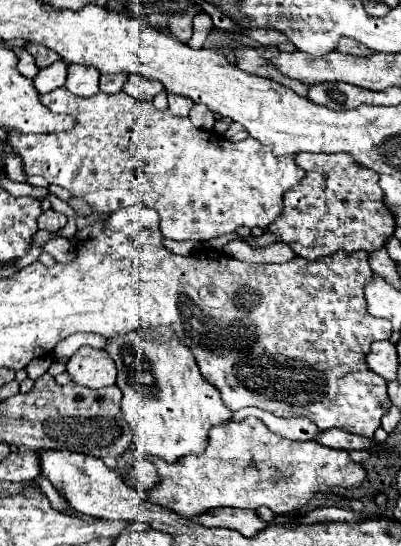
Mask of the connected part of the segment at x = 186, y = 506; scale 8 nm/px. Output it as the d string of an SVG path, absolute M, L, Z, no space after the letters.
M246 417L242 421L230 421L224 427L214 427L210 431L208 447L202 455L186 455L176 463L166 463L158 457L148 457L156 465L160 483L144 493L152 503L168 507L184 517L198 517L214 507L238 507L238 509L256 509L266 505L274 515L290 515L302 509L322 487L360 487L366 479L366 471L360 463L352 461L346 451L336 451L324 447L316 441L290 441L272 433L260 419Z

